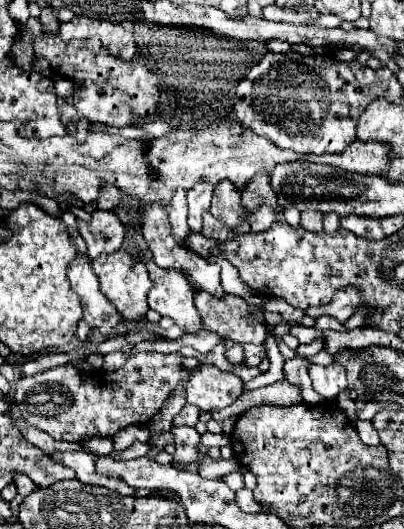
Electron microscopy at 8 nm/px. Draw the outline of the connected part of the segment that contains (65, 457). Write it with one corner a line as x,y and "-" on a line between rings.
77,450
77,452
49,452
49,454
59,464
63,464
67,468
73,468
75,474
77,474
77,480
83,482
83,484
99,484
99,486
111,488
119,494
125,494
125,496
133,496
133,492
135,492
135,488
121,482
121,478
109,478
109,476
97,474
95,472
95,458
87,452

